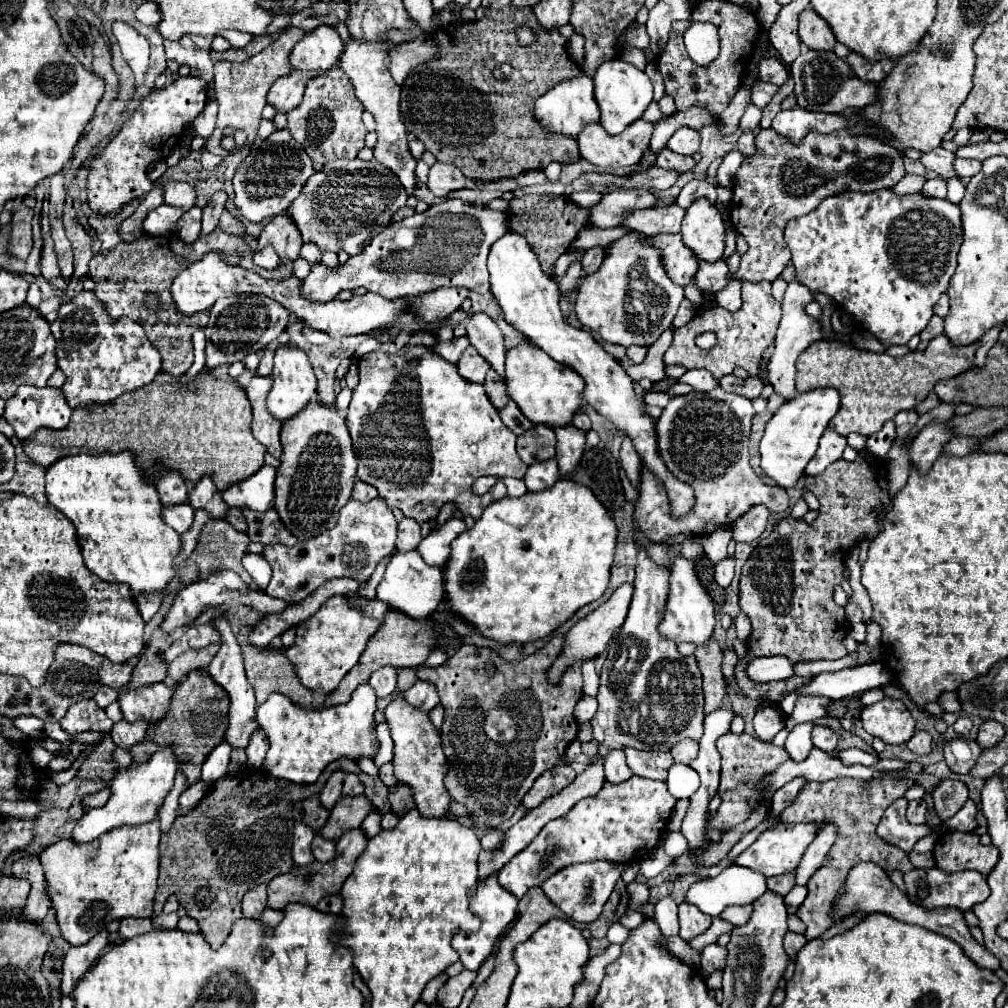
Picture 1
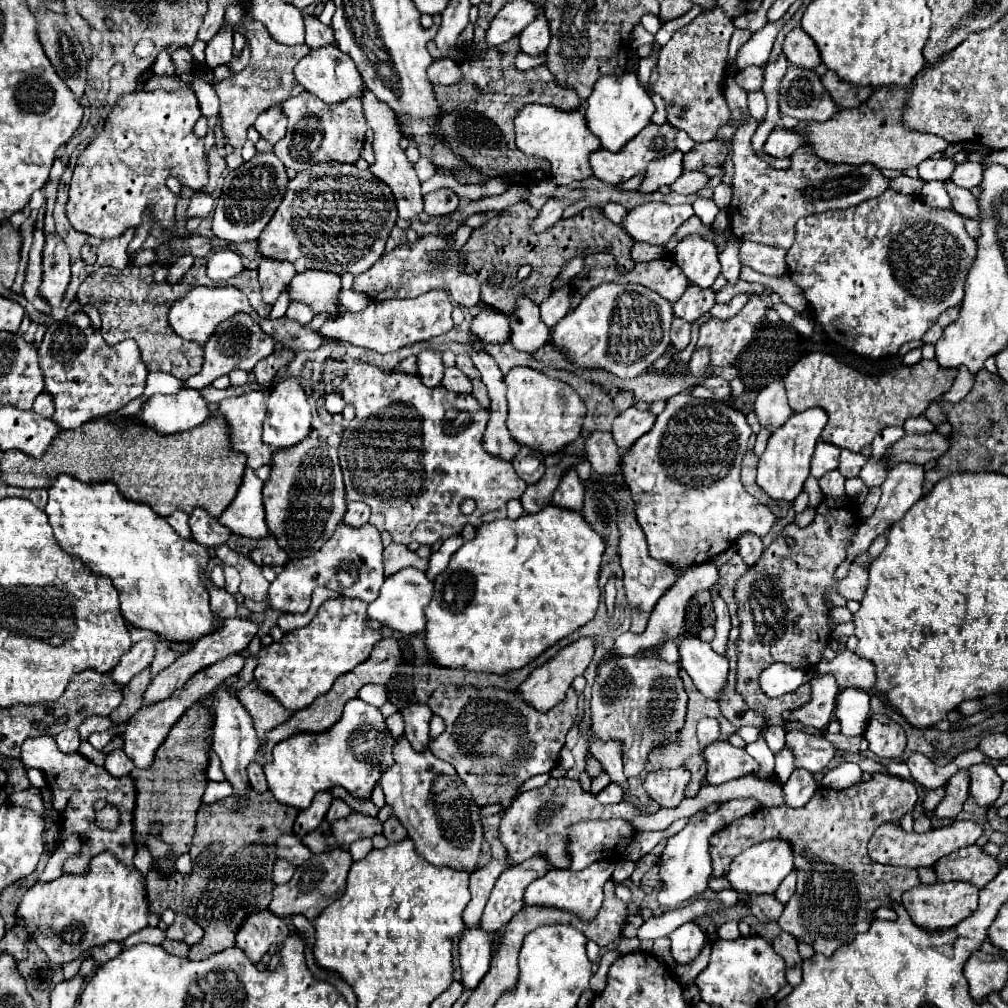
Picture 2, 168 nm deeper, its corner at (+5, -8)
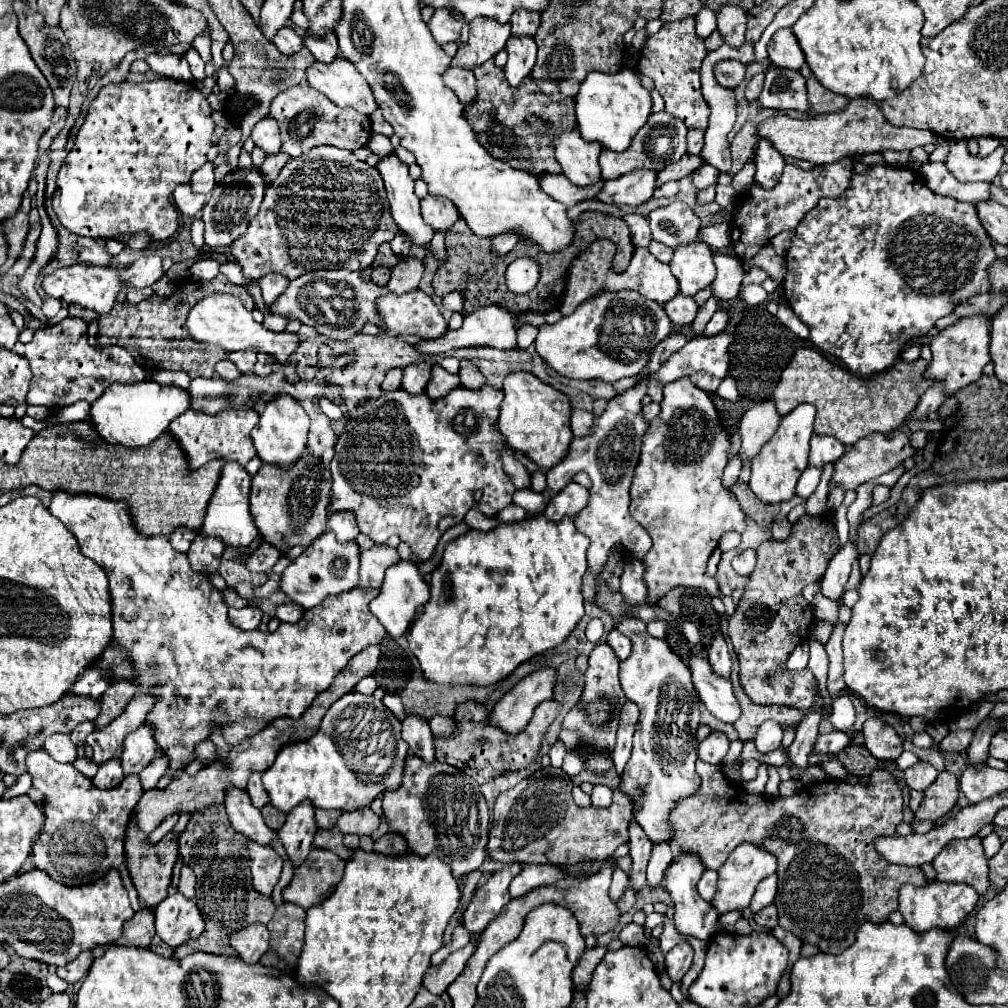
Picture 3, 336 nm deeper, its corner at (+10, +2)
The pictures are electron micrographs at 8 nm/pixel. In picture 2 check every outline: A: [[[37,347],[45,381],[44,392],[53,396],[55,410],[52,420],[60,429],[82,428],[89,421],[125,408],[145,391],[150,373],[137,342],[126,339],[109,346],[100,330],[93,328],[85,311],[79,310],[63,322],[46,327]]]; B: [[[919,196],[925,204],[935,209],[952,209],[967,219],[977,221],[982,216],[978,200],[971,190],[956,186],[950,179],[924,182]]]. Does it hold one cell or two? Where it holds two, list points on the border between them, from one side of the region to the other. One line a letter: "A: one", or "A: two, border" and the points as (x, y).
A: one
B: two, border (944, 181), (943, 187), (950, 198), (952, 208)

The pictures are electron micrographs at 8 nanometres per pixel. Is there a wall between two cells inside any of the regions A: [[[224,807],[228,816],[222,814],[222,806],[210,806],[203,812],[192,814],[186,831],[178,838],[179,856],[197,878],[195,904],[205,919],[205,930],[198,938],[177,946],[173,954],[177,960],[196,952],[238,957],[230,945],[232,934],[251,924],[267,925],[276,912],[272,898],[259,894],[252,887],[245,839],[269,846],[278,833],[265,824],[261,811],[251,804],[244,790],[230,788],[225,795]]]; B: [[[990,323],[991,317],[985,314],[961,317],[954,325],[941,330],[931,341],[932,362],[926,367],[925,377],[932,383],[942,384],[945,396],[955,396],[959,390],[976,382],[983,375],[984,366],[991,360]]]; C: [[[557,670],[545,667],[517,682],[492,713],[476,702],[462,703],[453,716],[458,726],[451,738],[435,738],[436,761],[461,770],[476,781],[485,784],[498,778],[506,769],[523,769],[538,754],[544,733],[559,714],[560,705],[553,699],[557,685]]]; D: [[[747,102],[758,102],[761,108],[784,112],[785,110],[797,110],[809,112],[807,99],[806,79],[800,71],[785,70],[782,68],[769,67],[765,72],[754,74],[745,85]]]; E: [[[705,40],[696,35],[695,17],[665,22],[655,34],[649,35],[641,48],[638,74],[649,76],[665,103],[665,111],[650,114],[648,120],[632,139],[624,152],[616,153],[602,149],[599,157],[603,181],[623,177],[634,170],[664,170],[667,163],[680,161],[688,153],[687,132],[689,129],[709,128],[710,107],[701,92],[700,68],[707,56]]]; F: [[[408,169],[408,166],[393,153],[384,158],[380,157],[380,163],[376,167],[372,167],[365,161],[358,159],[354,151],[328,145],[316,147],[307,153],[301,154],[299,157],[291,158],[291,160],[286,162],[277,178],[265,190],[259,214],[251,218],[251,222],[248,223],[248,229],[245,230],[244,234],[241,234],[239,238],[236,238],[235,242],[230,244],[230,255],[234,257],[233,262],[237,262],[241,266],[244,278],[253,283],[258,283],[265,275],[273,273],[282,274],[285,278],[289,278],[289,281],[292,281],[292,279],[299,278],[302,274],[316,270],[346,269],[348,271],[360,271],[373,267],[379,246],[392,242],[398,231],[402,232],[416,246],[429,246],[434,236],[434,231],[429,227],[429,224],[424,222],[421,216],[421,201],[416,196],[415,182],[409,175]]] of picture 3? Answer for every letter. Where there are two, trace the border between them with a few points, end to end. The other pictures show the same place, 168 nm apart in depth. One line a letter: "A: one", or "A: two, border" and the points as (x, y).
A: two, border (228, 816), (231, 827), (245, 838)
B: one
C: two, border (552, 699), (545, 699), (517, 734), (506, 734), (491, 725), (488, 722), (490, 713)
D: two, border (765, 72), (763, 86), (758, 97), (755, 99)
E: two, border (664, 111), (677, 117), (689, 128)
F: two, border (375, 167), (380, 175), (380, 180), (387, 197), (388, 212), (398, 230)

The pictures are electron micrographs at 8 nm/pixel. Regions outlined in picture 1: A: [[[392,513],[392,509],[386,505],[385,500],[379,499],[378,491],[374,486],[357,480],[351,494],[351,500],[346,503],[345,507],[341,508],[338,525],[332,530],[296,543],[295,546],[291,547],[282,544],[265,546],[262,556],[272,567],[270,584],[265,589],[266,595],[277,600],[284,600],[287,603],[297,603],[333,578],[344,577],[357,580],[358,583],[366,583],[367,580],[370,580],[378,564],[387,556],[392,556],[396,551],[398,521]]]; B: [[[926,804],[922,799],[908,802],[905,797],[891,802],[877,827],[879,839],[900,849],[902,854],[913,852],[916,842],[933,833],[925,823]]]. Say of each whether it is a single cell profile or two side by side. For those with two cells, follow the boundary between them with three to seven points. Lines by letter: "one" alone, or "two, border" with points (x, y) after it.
A: two, border (377, 497), (365, 502), (351, 499)
B: two, border (909, 802), (904, 814), (906, 818), (911, 823), (924, 823)

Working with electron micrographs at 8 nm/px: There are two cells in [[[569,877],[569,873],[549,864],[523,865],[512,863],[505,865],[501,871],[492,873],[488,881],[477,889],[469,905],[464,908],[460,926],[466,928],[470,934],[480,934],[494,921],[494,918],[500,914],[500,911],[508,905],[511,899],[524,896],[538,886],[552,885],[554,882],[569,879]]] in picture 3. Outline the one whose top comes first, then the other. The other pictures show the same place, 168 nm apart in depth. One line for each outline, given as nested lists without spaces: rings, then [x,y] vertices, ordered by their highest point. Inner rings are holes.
[[[512,863],[503,866],[501,871],[492,873],[464,908],[460,926],[470,934],[482,933],[510,902],[510,884],[522,867],[523,864]]]
[[[523,865],[520,873],[513,878],[510,884],[509,894],[511,899],[519,898],[538,886],[552,885],[554,882],[569,879],[569,877],[569,873],[553,865]]]

